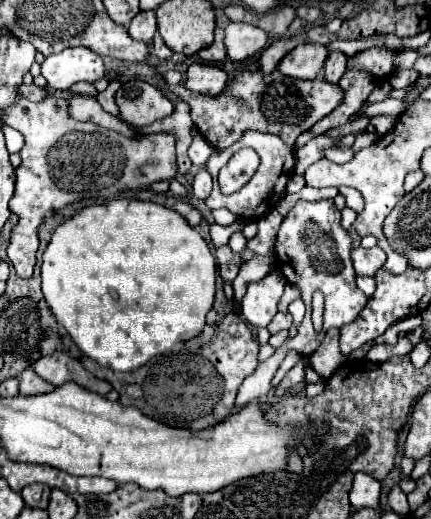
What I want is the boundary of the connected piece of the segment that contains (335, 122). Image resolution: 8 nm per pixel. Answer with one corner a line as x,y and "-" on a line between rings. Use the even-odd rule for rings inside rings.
349,69
337,85
343,89
341,105
333,113
325,115
321,121
317,121
317,125
313,125
313,129
307,129
305,133
301,133
295,147
303,147
313,137
327,133
333,127
345,125
349,121
349,117
363,107
369,93
375,89
375,81
371,79
369,73
365,73
365,69

